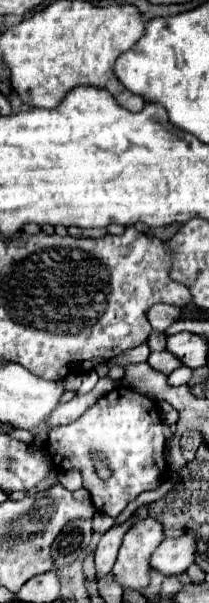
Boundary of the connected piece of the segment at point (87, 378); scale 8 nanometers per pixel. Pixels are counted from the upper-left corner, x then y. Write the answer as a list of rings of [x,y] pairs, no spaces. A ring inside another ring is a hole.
[[[94,370],[88,372],[87,374],[84,374],[82,384],[79,390],[77,390],[76,394],[85,394],[89,392],[95,386],[98,380],[99,376]]]

